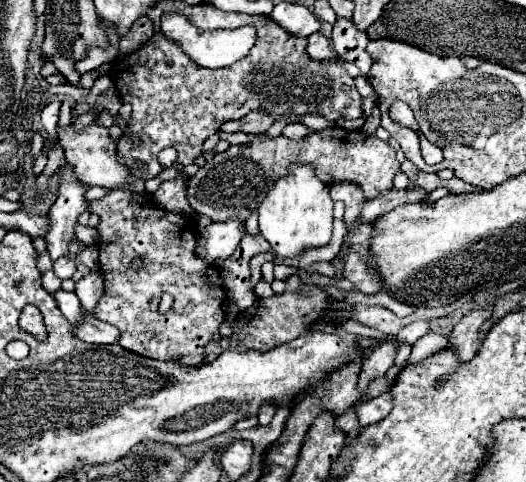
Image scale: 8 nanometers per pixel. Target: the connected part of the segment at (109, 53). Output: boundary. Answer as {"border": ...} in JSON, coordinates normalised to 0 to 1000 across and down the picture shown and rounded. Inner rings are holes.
{"border":[[[171,95],[171,100],[163,100],[163,116],[156,124],[148,124],[141,133],[141,141],[148,154],[163,154],[167,145],[179,145],[202,129],[213,129],[221,116],[224,116],[224,100],[217,100],[217,95],[205,95],[205,100]]]}

